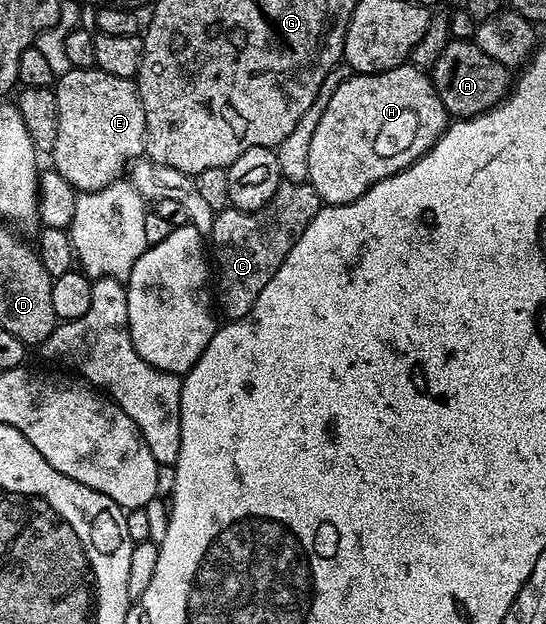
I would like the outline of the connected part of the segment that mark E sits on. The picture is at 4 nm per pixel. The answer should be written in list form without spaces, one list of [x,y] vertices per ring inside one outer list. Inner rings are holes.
[[[95,67],[77,69],[59,74],[54,85],[58,99],[58,139],[54,139],[54,147],[50,154],[50,165],[80,193],[93,193],[125,176],[132,162],[144,153],[144,136],[146,135],[146,119],[140,92],[136,90],[136,82],[131,77],[110,75]]]

